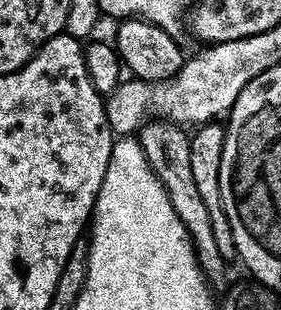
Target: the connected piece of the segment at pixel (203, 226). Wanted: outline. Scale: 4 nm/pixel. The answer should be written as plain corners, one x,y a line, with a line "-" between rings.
151,120
143,124
141,130
137,131
136,137
139,144
142,145
142,151
152,172
156,172
156,176
164,184
168,198
172,200
172,206
176,208
176,214
180,216
184,228
188,228
188,236
194,245
202,275
206,277
211,287
218,288
222,285
225,287
227,285
228,259
220,256
220,248
217,247
212,233
212,220
208,217
208,208
205,206
199,190
196,189
196,183
192,176
190,153
188,153
190,134
176,122

